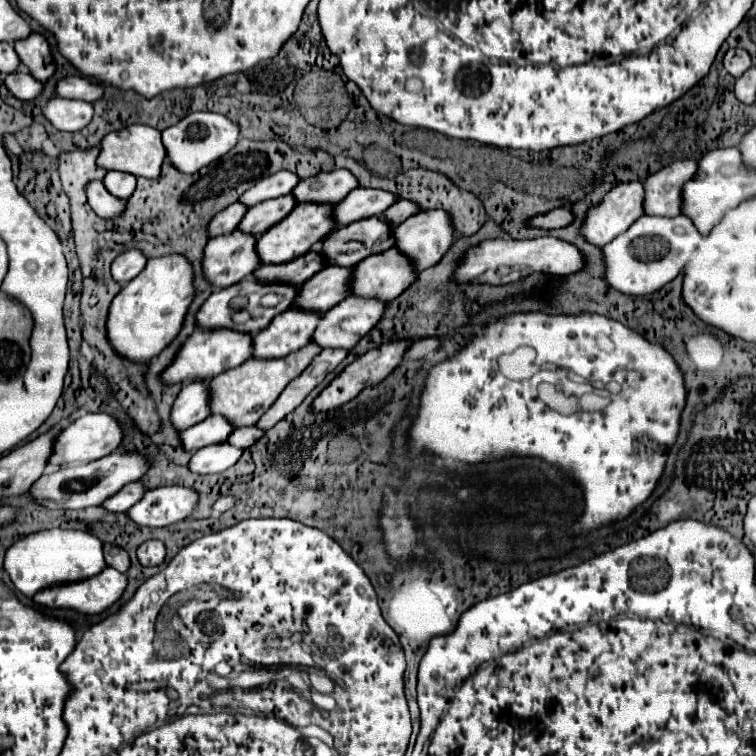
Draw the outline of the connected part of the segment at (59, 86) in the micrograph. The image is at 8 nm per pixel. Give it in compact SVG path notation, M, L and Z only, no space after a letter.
M67 76L61 78L55 84L55 94L59 98L73 98L73 100L85 100L85 102L95 102L103 96L103 86L93 84L87 78L79 76Z

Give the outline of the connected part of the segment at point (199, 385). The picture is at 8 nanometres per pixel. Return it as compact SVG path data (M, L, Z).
M191 382L177 394L171 406L171 424L175 430L189 428L209 416L207 406L207 382Z

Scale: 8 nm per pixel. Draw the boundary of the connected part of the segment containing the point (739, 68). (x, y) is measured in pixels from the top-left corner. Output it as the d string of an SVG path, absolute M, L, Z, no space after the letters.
M729 48L723 56L723 66L729 74L739 78L751 66L751 56L741 48Z

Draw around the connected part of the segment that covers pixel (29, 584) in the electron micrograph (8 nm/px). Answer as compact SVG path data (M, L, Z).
M53 528L33 532L13 542L5 554L5 570L9 572L15 588L21 590L25 596L33 596L35 592L47 586L77 582L95 576L97 572L103 570L103 566L105 560L101 552L101 540L95 538L91 532L83 530Z

